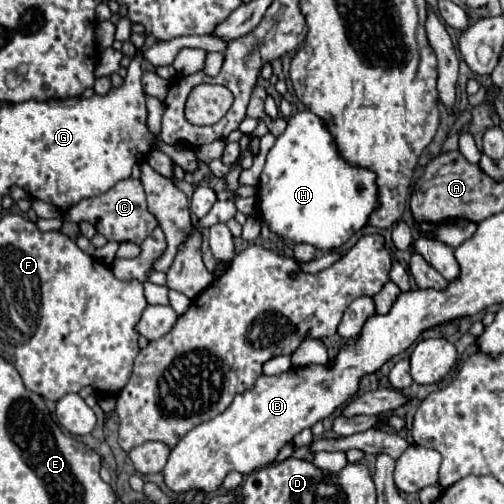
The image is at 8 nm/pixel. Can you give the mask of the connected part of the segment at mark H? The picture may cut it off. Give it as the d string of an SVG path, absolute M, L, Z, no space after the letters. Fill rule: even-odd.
M303 110L289 118L285 132L269 150L257 200L261 218L279 236L335 250L367 226L371 212L379 208L379 188L375 172L349 164L339 154L337 142L321 118L311 110ZM357 186L363 186L365 192L353 192Z

